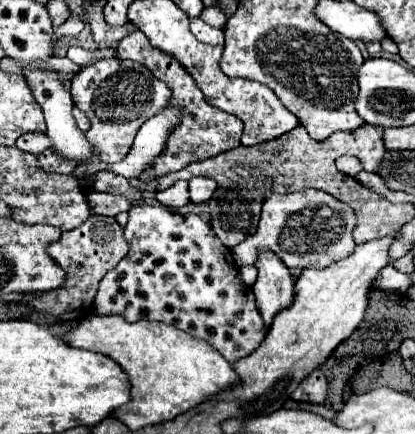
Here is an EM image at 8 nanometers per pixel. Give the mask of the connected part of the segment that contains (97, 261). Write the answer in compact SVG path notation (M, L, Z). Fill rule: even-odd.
M88 217L88 221L84 221L80 227L62 233L58 241L54 241L52 245L48 245L48 255L64 269L66 273L66 281L64 285L48 291L48 293L34 293L34 295L24 295L24 299L20 301L20 305L32 305L32 309L36 309L36 313L32 313L32 317L20 317L32 323L44 323L44 325L54 325L54 323L62 323L62 321L80 321L84 317L88 317L94 309L94 297L96 297L96 289L100 279L114 269L120 259L124 259L124 255L128 253L128 243L124 241L122 235L122 227L118 225L116 219L112 217Z

